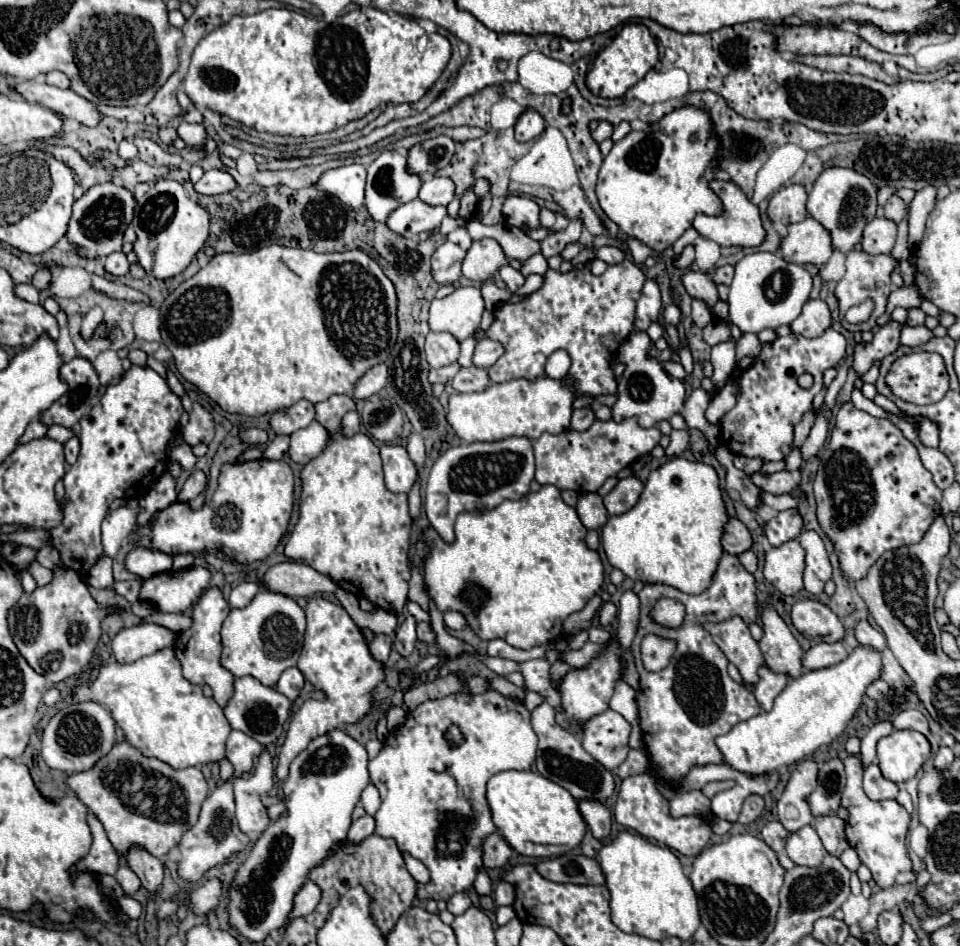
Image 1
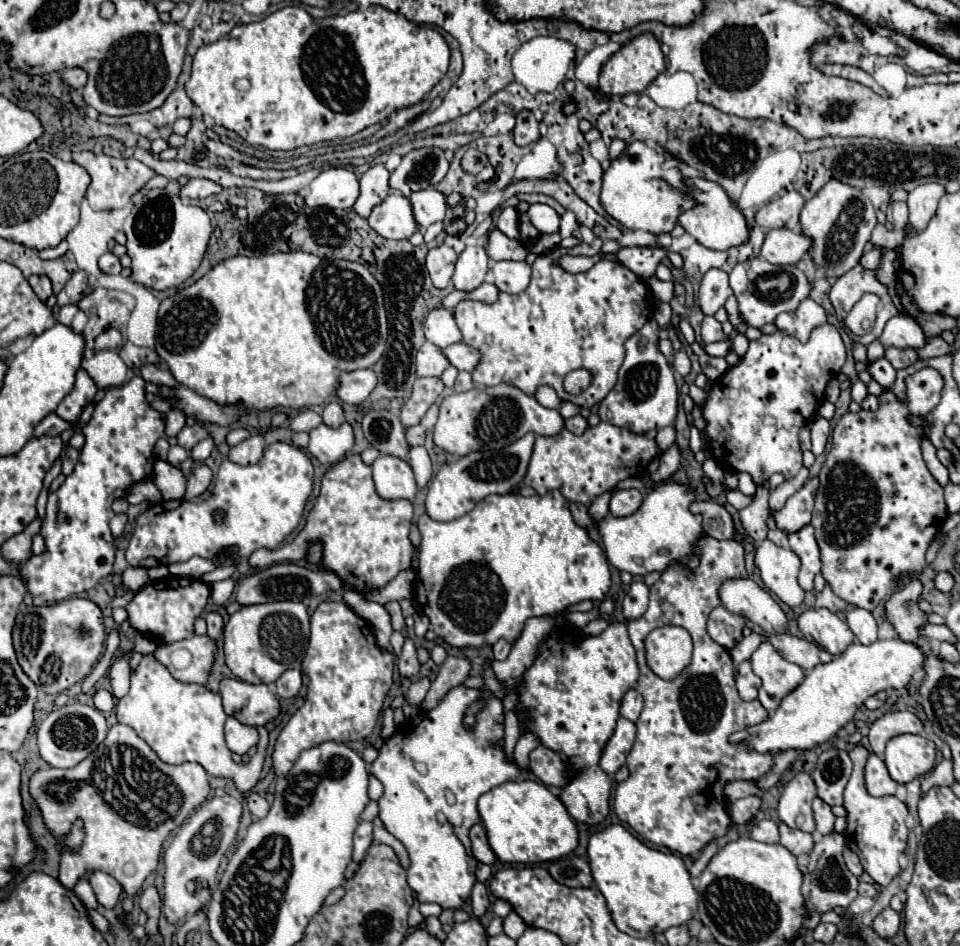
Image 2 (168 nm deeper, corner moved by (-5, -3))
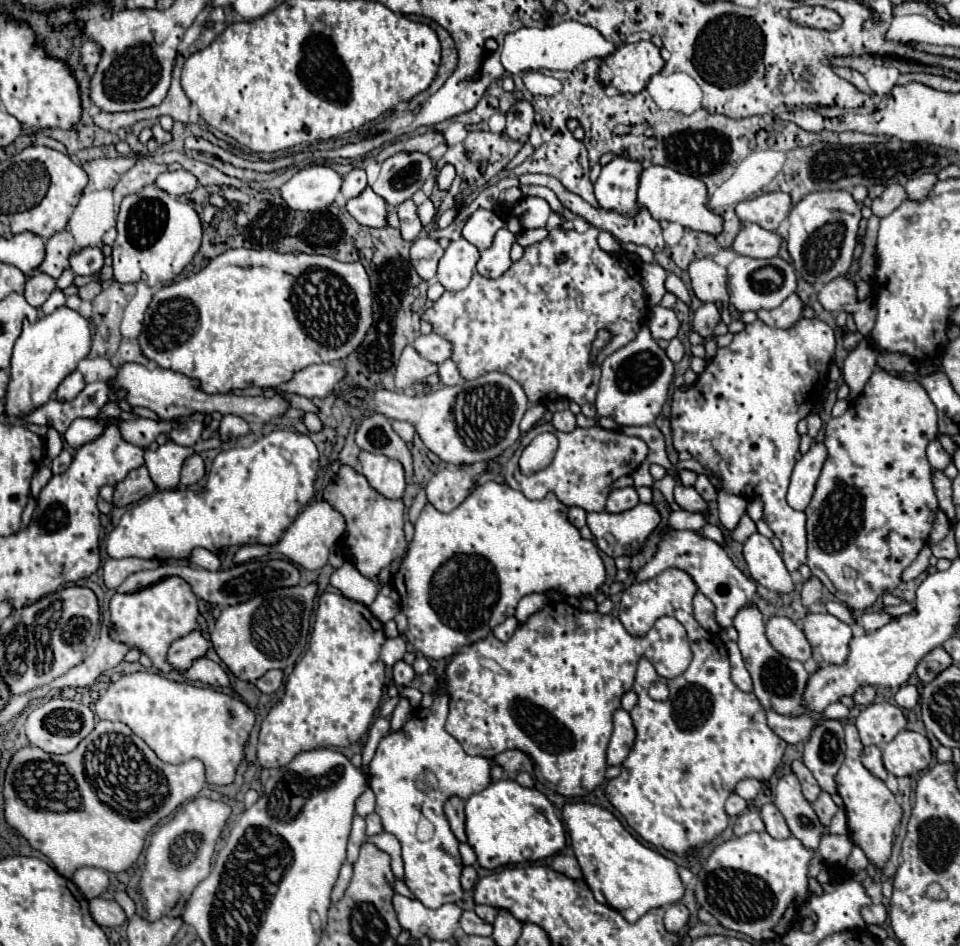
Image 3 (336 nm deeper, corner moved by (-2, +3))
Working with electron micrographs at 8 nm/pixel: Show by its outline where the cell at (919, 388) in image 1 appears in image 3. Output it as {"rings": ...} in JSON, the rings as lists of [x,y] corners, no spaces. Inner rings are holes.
{"rings":[[[876,370],[872,374],[872,378],[868,380],[866,388],[862,390],[862,394],[856,400],[850,402],[850,408],[842,416],[832,418],[826,424],[824,444],[826,444],[826,450],[828,450],[828,458],[822,466],[822,472],[820,472],[820,478],[818,478],[818,484],[816,484],[816,492],[814,492],[814,496],[812,496],[812,500],[806,508],[806,516],[808,516],[808,524],[806,524],[806,530],[808,530],[808,562],[806,564],[810,566],[812,574],[816,578],[820,578],[822,584],[840,602],[844,602],[852,610],[866,610],[876,602],[878,596],[882,596],[884,592],[892,592],[902,582],[902,572],[918,558],[922,546],[928,542],[928,534],[932,530],[932,524],[934,524],[934,518],[936,518],[936,512],[938,512],[938,498],[936,498],[934,488],[932,488],[932,478],[930,478],[932,468],[926,460],[926,446],[936,436],[938,436],[938,424],[936,424],[934,402],[930,402],[930,396],[922,388],[922,384],[916,382],[916,380],[908,382],[908,380],[902,380],[898,376],[890,376],[884,370]]]}

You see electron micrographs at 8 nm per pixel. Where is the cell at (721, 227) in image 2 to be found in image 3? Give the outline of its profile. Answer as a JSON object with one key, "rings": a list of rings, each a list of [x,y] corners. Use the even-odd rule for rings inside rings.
{"rings":[[[650,166],[640,176],[640,188],[638,188],[638,202],[650,210],[650,214],[656,220],[668,220],[678,222],[684,228],[692,228],[704,234],[720,234],[724,228],[724,218],[720,214],[714,214],[706,202],[708,202],[708,188],[702,180],[678,174],[676,170],[670,170],[666,166]]]}

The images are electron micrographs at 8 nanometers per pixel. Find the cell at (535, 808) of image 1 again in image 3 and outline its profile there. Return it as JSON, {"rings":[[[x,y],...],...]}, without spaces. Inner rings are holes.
{"rings":[[[516,780],[492,782],[486,790],[466,800],[466,834],[468,834],[468,844],[474,848],[478,856],[478,864],[488,870],[494,870],[506,864],[536,862],[536,860],[555,855],[566,846],[566,828],[562,818],[556,814],[552,802],[540,790],[520,786]]]}

